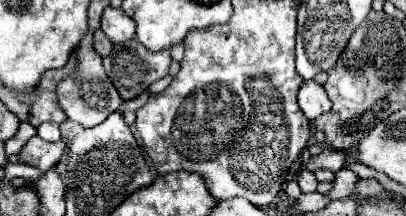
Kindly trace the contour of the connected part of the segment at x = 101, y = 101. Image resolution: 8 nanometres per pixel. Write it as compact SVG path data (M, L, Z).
M90 30L86 32L86 36L82 38L82 42L78 46L78 70L70 78L66 78L58 84L58 100L70 120L74 120L82 126L88 126L88 128L104 122L106 116L116 112L118 106L122 104L122 98L118 96L116 88L112 86L112 82L108 80L108 76L102 68L102 58L94 52L93 32Z

